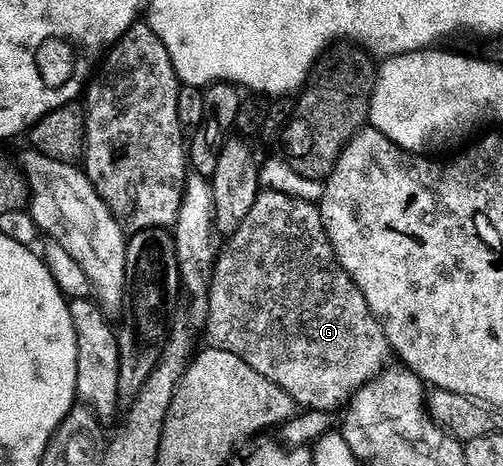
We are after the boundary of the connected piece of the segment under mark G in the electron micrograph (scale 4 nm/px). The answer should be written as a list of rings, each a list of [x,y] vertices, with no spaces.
[[[260,191],[257,202],[253,202],[253,210],[249,210],[249,214],[245,214],[245,222],[241,222],[241,226],[237,226],[237,230],[230,233],[226,240],[227,245],[224,248],[222,245],[215,267],[209,276],[211,292],[206,293],[209,302],[209,314],[205,329],[206,343],[217,350],[229,350],[229,354],[237,354],[237,358],[249,362],[249,366],[253,366],[253,370],[257,370],[257,374],[262,374],[265,378],[269,378],[269,382],[281,386],[281,390],[285,390],[289,394],[289,398],[293,398],[300,409],[328,414],[334,413],[334,408],[342,409],[355,392],[363,388],[372,377],[378,376],[383,370],[388,363],[389,345],[387,335],[383,333],[383,327],[379,325],[379,319],[371,315],[369,302],[365,302],[365,294],[361,294],[359,287],[351,281],[349,274],[340,266],[339,260],[335,256],[335,251],[323,225],[323,216],[319,213],[319,204],[309,200],[294,200],[293,197],[280,192]]]

